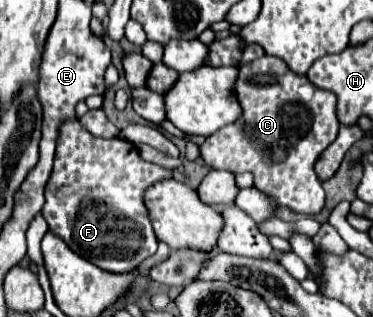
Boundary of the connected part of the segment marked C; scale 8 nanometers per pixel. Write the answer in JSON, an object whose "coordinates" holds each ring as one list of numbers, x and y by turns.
{"coordinates":[[262,56,240,66,234,92,242,116,208,136,198,148,204,164,214,170,250,172,254,176,252,186,278,206,297,213,318,214,324,206,324,190,314,176,314,162,338,138,340,124,334,112,336,96,312,86,312,98,302,100,300,88,304,84,310,84,306,76,290,72,274,56]]}

